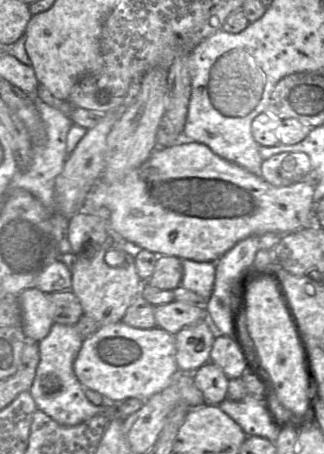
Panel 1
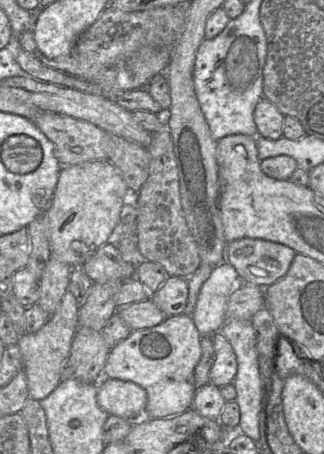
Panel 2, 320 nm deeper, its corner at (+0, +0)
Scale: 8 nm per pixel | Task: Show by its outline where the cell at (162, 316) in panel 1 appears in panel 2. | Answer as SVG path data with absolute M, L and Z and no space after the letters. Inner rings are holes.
M150 297L125 307L118 307L116 313L132 331L156 326L166 319Z

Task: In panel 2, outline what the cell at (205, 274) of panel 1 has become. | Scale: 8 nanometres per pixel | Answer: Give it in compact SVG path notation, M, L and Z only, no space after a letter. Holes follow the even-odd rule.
M223 261L215 266L209 278L200 288L192 320L201 336L212 336L227 321L226 309L229 297L240 277L235 268Z

